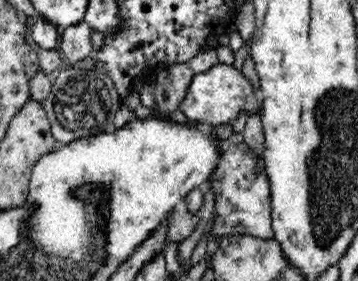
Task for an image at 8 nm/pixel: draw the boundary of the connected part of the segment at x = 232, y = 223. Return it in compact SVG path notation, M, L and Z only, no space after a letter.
M245 142L241 144L234 145L233 147L229 148L226 152L224 152L221 155L221 158L217 161L217 166L215 167L215 170L213 171L212 175L210 175L211 178L211 186L214 189L214 192L216 194L216 205L214 207L214 219L213 219L213 228L211 230L211 238L214 239L215 237L224 237L228 234L246 234L246 235L252 235L256 236L257 238L262 239L268 239L268 238L274 238L274 232L272 227L272 216L271 216L271 192L270 192L270 184L268 181L268 176L266 173L262 174L260 172L259 168L261 168L262 160L257 155L254 155L251 152L251 149L248 147L248 145L245 144Z

